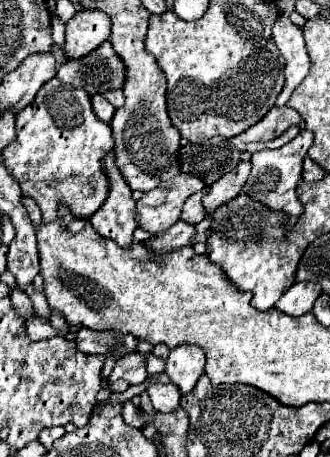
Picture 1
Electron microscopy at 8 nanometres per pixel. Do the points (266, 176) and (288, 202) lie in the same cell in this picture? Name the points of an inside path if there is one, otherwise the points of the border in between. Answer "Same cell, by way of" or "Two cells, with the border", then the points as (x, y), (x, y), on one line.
Same cell, by way of (267, 196)

